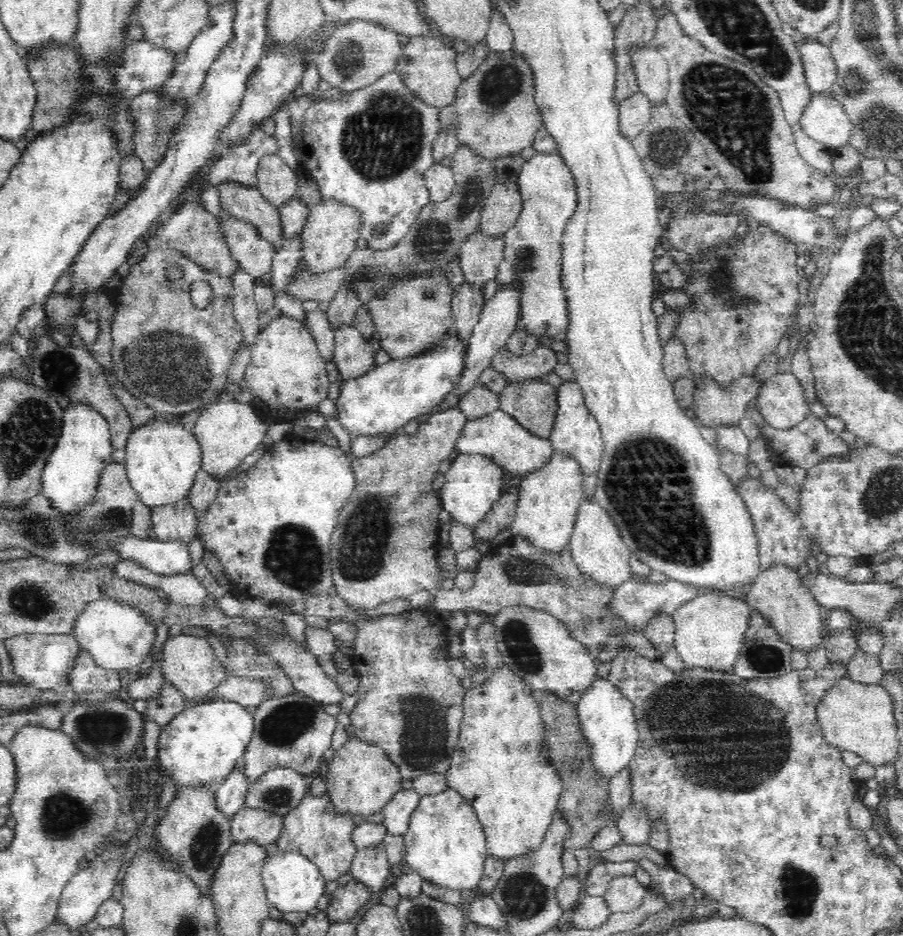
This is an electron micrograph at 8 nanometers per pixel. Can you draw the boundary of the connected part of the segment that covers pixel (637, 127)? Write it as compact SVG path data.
M638 89L619 100L622 129L630 138L634 138L646 126L650 118L651 100Z

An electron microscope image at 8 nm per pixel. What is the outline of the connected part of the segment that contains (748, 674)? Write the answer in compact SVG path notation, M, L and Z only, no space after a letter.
M751 609L741 653L732 668L732 672L748 680L769 679L770 677L786 674L793 669L790 664L791 651L792 645L788 641L784 641L780 631L772 625L770 617L760 613L758 609Z

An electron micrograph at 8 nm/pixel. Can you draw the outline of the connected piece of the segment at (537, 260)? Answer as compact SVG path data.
M554 149L550 152L535 150L530 159L523 162L516 181L524 199L523 209L515 226L506 230L506 250L496 280L498 286L516 279L524 283L519 328L537 337L554 337L555 334L565 332L566 326L566 301L559 274L562 230L577 205L575 180L562 155Z

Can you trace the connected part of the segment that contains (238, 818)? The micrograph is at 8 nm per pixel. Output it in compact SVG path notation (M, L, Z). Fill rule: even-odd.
M240 808L230 819L230 838L234 846L253 844L263 848L275 844L282 826L281 816L249 808Z

